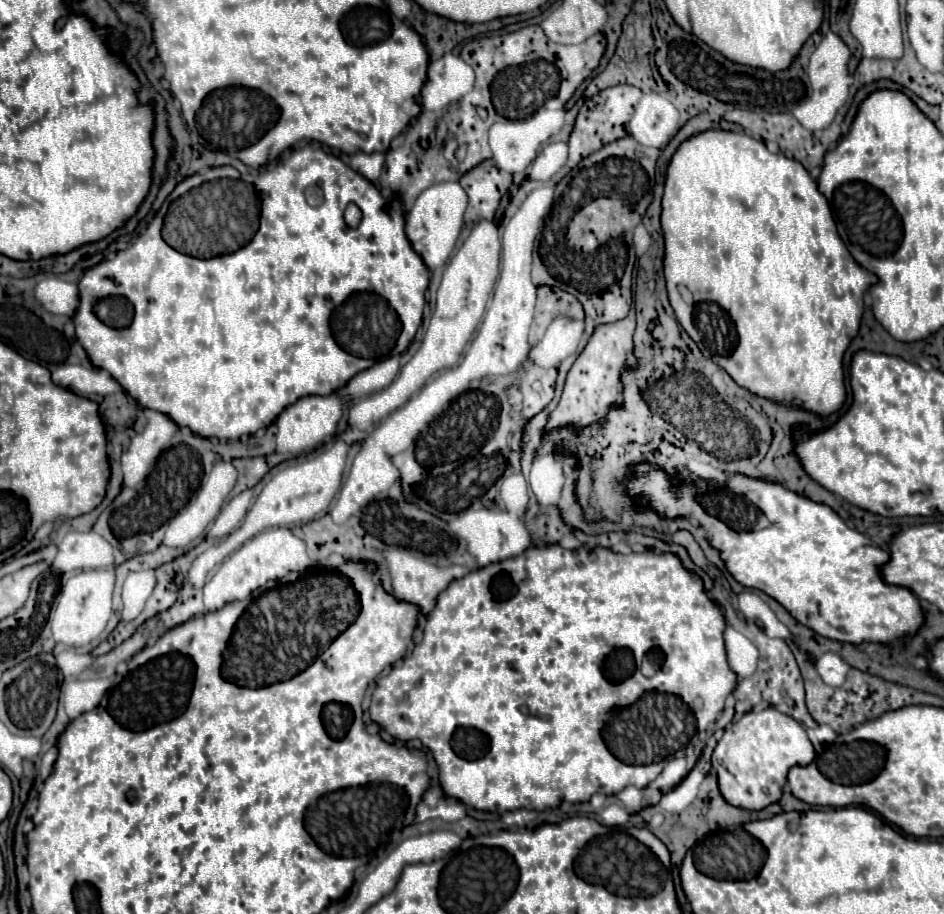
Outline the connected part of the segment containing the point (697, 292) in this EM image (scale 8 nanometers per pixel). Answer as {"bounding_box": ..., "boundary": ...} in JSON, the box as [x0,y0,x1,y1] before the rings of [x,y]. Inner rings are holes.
{"bounding_box":[660,129,876,417],"boundary":[[[706,129],[682,141],[682,145],[674,151],[666,171],[668,171],[668,179],[664,183],[662,217],[660,217],[662,231],[664,231],[664,277],[666,277],[670,305],[680,325],[684,327],[684,331],[700,347],[704,357],[720,365],[740,387],[760,397],[772,397],[774,401],[792,401],[792,405],[804,405],[804,409],[812,409],[822,417],[838,411],[846,399],[842,355],[850,345],[850,339],[858,331],[862,309],[864,309],[862,295],[872,283],[876,283],[876,275],[860,267],[848,253],[846,245],[840,241],[828,201],[818,191],[816,181],[796,159],[790,159],[782,153],[770,153],[762,141],[756,141],[744,133],[724,131],[724,129]],[[704,303],[706,305],[714,303],[720,307],[720,311],[704,309],[702,307]]]}

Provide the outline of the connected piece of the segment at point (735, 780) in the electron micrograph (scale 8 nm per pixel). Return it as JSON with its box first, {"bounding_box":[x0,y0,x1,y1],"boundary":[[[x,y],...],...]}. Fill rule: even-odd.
{"bounding_box":[712,709,814,811],"boundary":[[[756,709],[756,711],[748,711],[740,721],[730,723],[726,727],[724,737],[718,741],[712,753],[712,767],[718,773],[720,793],[730,805],[750,809],[750,811],[760,811],[766,805],[776,803],[780,799],[788,769],[794,765],[808,765],[812,759],[814,759],[814,747],[806,735],[806,729],[798,721],[774,709]]]}

